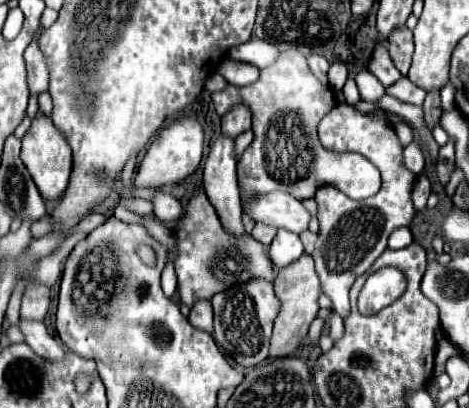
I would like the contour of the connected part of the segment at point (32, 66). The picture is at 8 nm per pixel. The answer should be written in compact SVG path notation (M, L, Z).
M36 38L26 48L24 60L26 60L26 70L28 70L28 90L30 90L30 94L46 92L48 90L48 68L46 68L44 54L40 52L40 48L36 44Z

